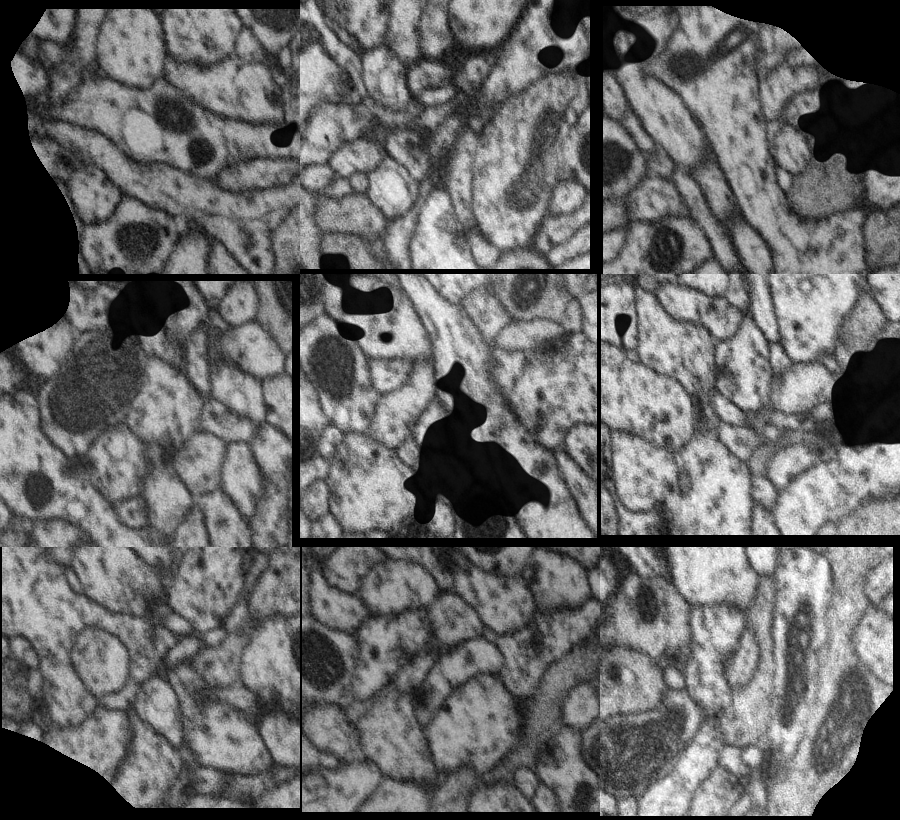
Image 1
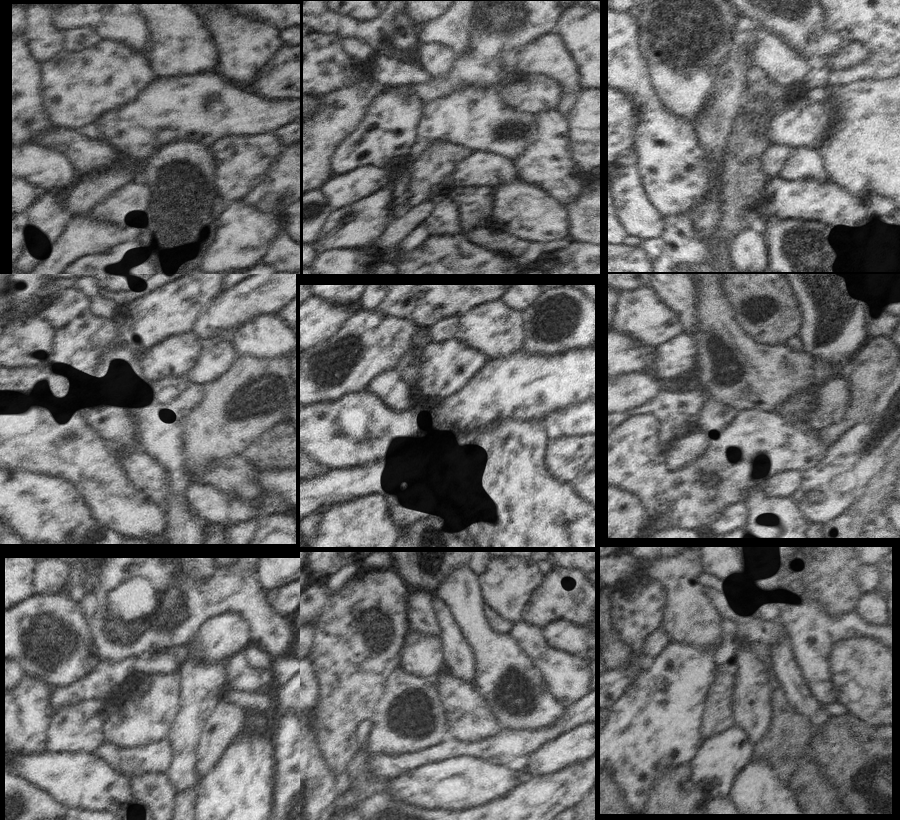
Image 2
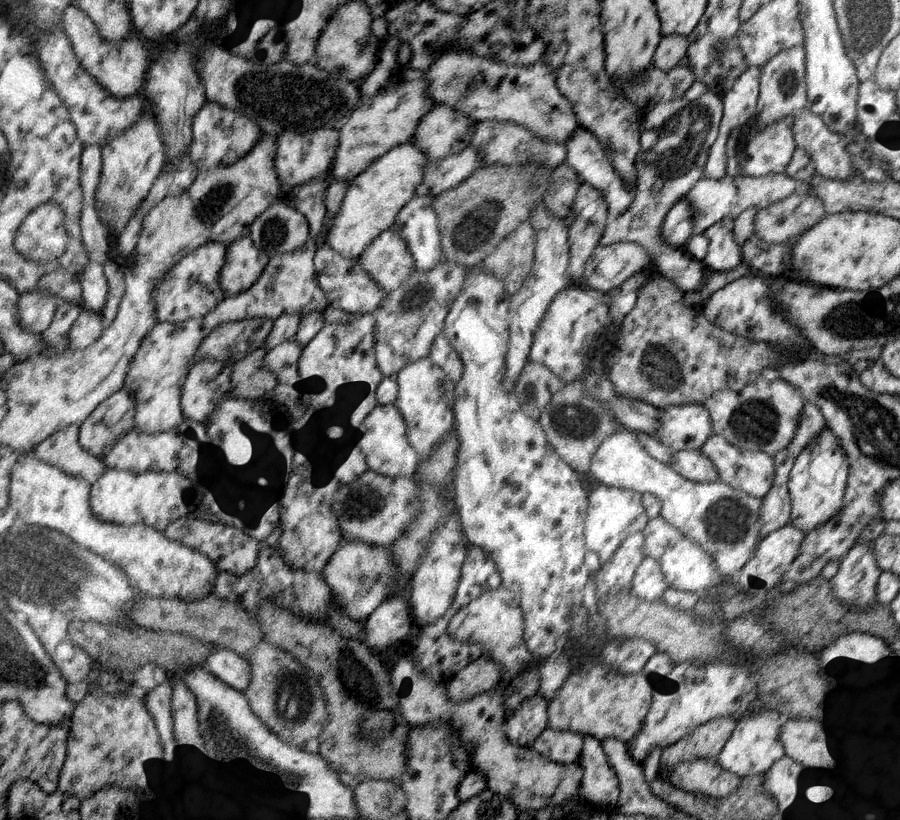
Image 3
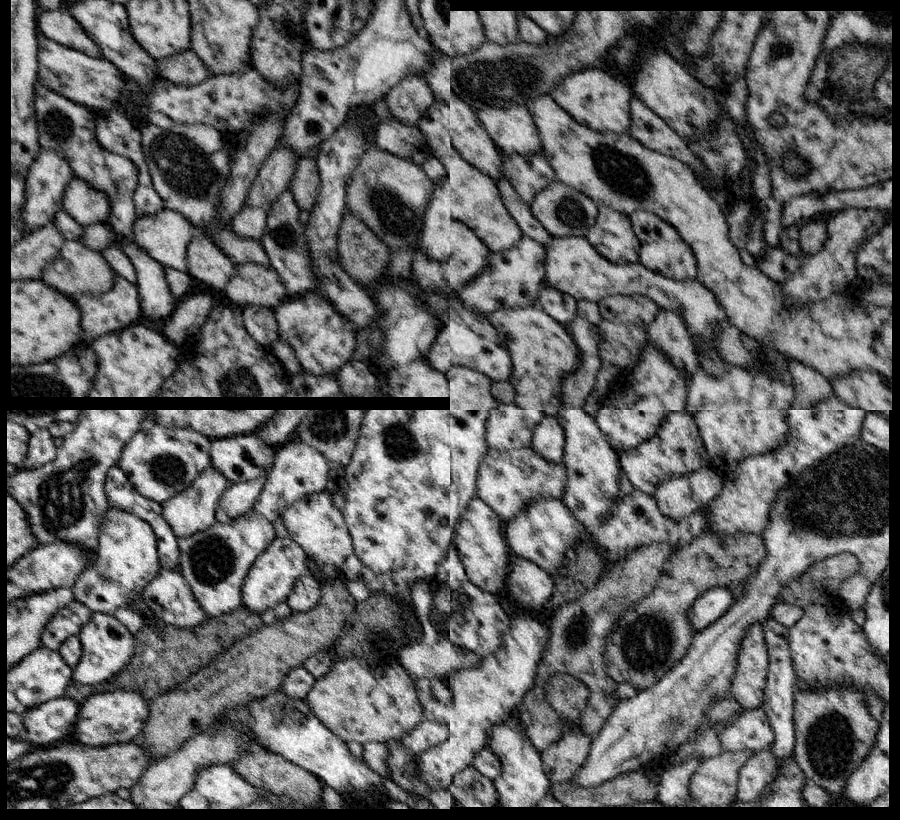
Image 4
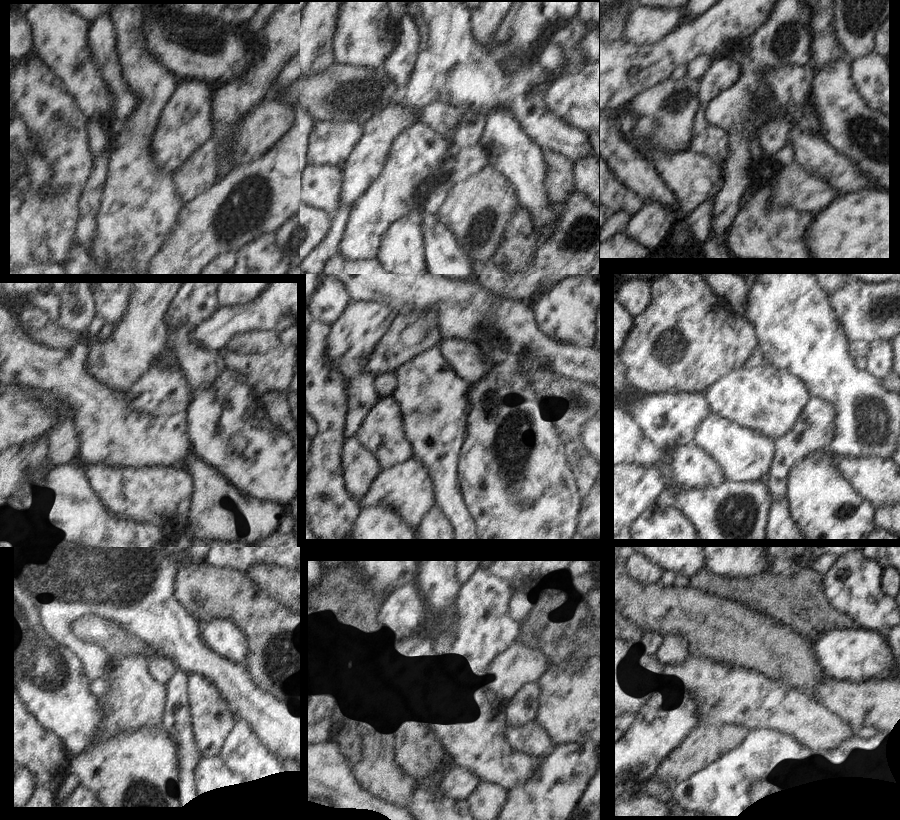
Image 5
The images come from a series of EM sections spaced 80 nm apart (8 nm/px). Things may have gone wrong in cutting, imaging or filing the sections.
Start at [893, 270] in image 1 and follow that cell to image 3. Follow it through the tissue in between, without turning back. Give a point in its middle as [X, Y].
[753, 747]

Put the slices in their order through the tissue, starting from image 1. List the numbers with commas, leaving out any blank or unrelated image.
1, 2, 3, 4, 5

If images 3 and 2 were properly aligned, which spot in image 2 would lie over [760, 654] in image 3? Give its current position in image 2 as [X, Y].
[643, 751]

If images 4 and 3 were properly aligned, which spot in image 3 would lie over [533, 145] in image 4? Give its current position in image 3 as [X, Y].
[291, 165]

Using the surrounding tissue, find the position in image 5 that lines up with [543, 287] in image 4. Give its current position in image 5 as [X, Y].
[336, 292]

